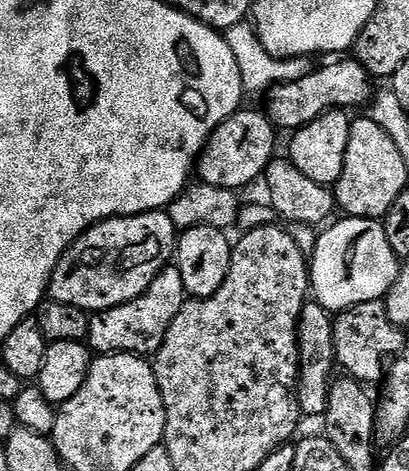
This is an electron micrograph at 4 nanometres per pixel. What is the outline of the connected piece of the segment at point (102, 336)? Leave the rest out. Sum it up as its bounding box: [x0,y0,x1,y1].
[87,265,186,356]

